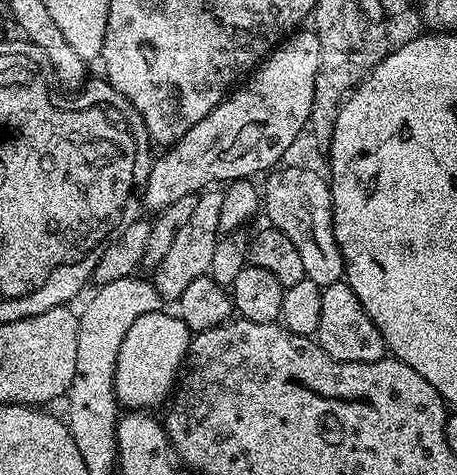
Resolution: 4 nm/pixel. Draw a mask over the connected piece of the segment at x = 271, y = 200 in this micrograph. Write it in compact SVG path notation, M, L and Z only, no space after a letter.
M282 167L266 176L267 191L265 187L261 195L265 215L267 211L266 222L293 241L297 254L305 264L306 279L322 288L338 283L344 278L343 258L333 225L330 182L307 167Z

